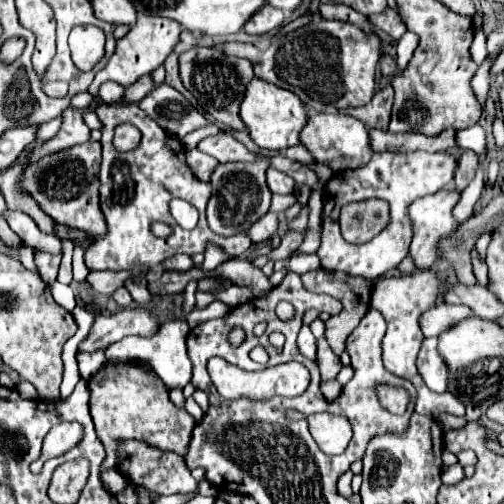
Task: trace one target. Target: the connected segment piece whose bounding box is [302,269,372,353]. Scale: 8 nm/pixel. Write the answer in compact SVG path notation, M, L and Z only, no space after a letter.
M314 271L314 273L306 273L302 275L302 281L306 281L306 285L310 285L310 289L314 291L314 285L316 285L316 291L318 293L326 293L326 295L332 295L336 297L344 309L330 317L326 321L326 341L328 345L332 347L334 353L342 353L344 351L344 343L346 343L346 337L356 329L356 325L360 323L360 319L368 313L368 305L370 305L370 291L372 291L372 285L366 283L366 279L356 279L356 277L350 277L350 275L344 275L344 273L338 273L338 271Z

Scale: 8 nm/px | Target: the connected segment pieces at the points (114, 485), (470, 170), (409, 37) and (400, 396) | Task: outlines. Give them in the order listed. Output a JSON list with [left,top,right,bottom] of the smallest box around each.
[[101,468,128,495],[454,151,478,191],[396,31,418,75],[378,387,408,413]]

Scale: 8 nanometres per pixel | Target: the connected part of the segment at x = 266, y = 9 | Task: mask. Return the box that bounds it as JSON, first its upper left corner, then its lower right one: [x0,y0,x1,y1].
[244,5,284,35]

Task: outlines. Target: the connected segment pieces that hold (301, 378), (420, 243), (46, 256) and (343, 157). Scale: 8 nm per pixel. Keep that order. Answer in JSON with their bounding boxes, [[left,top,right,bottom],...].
[[208,359,310,401],[408,189,460,271],[34,251,62,285],[300,111,372,171]]

